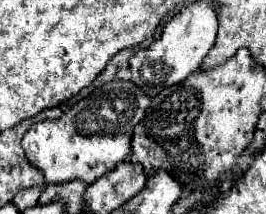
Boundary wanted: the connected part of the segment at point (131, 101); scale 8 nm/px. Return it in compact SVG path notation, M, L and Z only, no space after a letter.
M111 81L99 85L89 97L77 101L59 119L35 123L23 137L21 145L29 163L45 175L47 183L69 183L79 179L85 185L115 169L131 151L133 127L143 119L143 109L151 99L131 81Z

